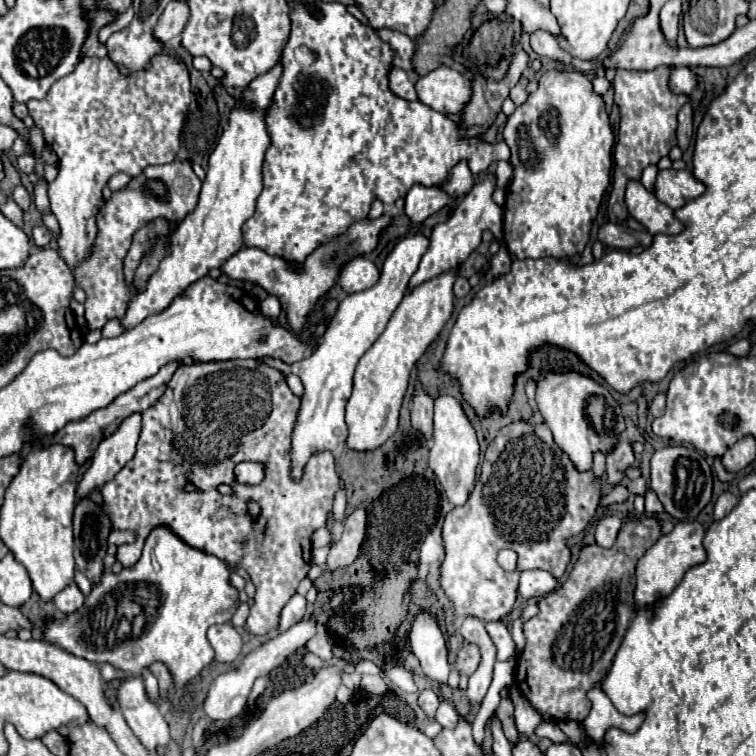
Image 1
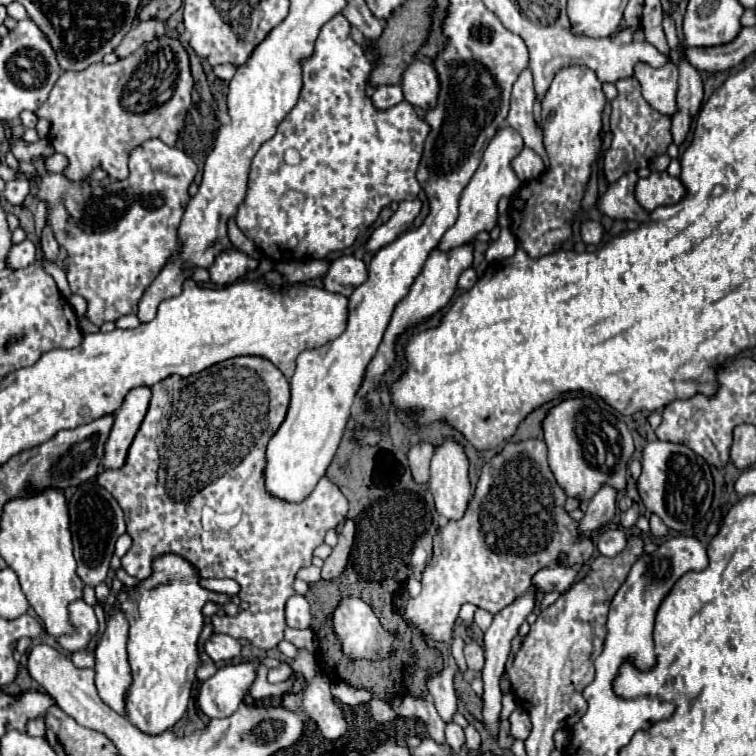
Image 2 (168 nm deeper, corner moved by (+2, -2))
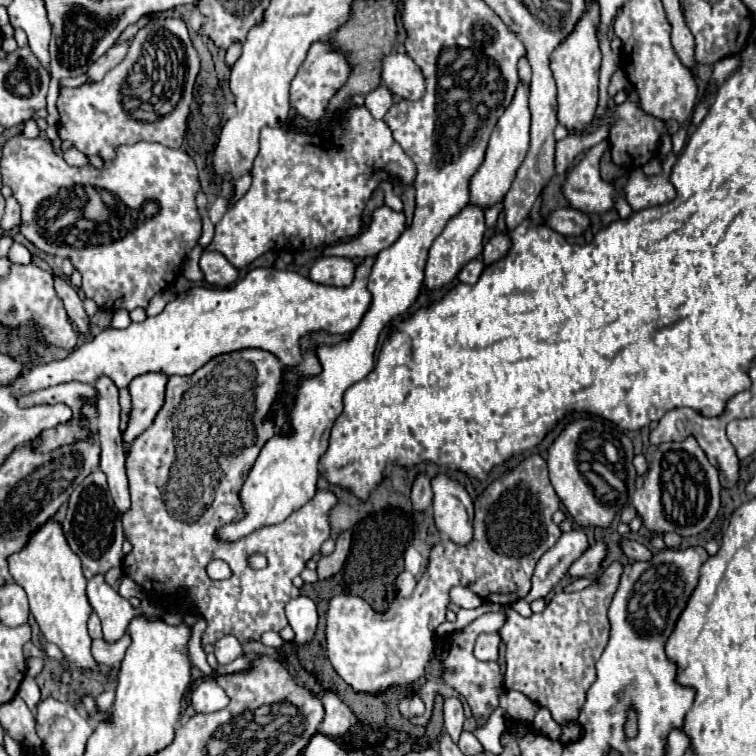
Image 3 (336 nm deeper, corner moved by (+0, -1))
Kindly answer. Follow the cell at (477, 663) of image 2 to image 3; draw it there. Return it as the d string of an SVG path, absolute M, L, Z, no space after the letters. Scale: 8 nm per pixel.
M492 632L492 634L480 634L476 640L476 648L474 654L480 660L498 660L498 648L500 648L500 634Z

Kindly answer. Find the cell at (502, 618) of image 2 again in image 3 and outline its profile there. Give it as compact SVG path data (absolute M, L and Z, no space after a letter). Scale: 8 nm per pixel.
M576 528L572 532L562 534L556 546L548 550L536 564L534 578L532 578L532 590L528 592L526 600L532 602L536 598L544 598L568 572L570 564L584 554L586 548L588 548L588 540L586 540L584 530Z

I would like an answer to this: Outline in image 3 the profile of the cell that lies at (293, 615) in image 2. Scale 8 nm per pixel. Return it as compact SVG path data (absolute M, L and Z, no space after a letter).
M298 596L290 600L286 606L286 616L296 634L298 644L312 640L318 624L318 614L316 614L316 604L308 596Z

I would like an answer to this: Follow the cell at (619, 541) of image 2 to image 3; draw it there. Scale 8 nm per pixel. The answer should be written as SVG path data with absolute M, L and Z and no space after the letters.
M626 540L624 544L622 544L622 550L624 550L624 554L628 556L628 558L632 558L632 560L650 560L652 558L652 552L644 546L644 544L640 544L640 542L636 542L636 540Z

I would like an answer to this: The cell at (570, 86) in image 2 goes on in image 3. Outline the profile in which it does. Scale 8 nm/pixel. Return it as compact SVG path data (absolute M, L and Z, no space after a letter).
M588 2L582 18L576 22L570 36L550 56L550 70L558 86L558 122L570 130L582 130L592 118L598 106L598 72L600 72L600 48L598 48L600 8L598 2Z

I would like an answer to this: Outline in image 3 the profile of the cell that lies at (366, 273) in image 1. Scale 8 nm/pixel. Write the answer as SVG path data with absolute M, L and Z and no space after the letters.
M322 256L310 268L310 280L328 286L348 286L354 278L354 264L348 258Z

